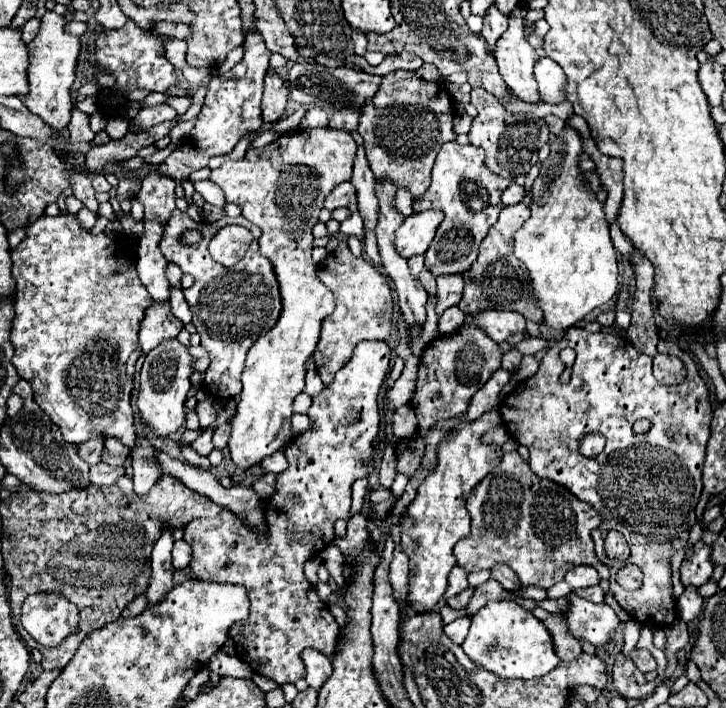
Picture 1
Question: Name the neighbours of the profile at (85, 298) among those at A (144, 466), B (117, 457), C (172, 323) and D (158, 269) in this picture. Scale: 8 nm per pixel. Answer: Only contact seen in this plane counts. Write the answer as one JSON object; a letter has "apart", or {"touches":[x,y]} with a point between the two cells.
{"A":{"touches":[137,444]},"B":{"touches":[120,441]},"C":{"touches":[139,327]},"D":{"touches":[141,281]}}

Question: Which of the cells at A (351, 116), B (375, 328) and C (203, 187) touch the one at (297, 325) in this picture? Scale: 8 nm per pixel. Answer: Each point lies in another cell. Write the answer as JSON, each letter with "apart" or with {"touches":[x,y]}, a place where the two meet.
{"A":{"touches":[338,130]},"B":{"touches":[326,316]},"C":{"touches":[219,188]}}

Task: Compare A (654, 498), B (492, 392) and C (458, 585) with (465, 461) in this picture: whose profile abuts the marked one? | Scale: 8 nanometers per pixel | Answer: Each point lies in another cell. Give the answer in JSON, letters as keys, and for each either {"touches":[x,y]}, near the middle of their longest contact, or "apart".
{"A":{"touches":[500,415]},"B":{"touches":[481,416]},"C":{"touches":[447,579]}}

